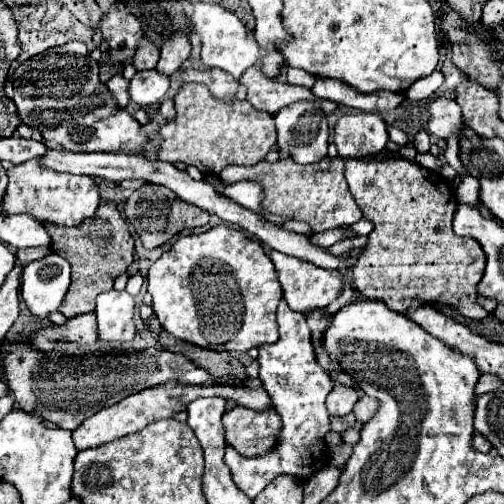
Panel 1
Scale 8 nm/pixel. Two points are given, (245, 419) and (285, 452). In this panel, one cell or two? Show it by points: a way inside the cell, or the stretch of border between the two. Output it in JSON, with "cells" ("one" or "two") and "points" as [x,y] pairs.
{"cells":"two","points":[[227,444],[231,445],[242,457],[254,458],[271,453],[278,446],[282,430],[282,418],[273,408]]}

